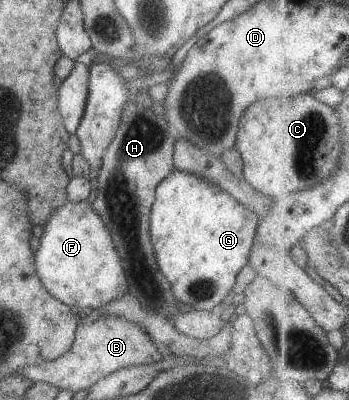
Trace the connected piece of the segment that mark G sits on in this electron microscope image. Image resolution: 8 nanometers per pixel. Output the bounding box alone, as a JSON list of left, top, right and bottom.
[148,170,259,311]

